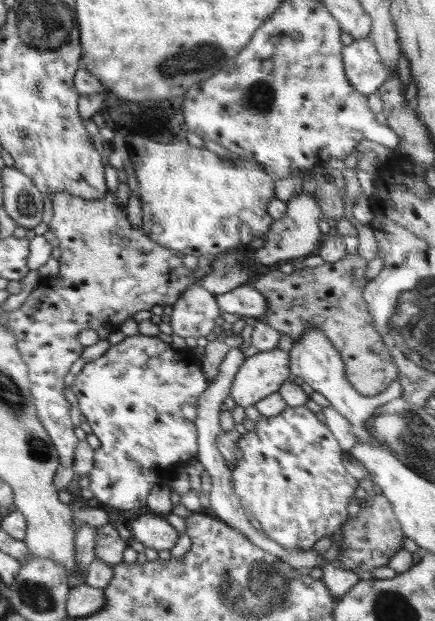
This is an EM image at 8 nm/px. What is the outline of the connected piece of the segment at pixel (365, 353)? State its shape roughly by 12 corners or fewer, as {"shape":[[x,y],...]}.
{"shape":[[359,254],[251,287],[257,320],[293,343],[322,330],[353,389],[373,398],[398,379],[363,297]]}

